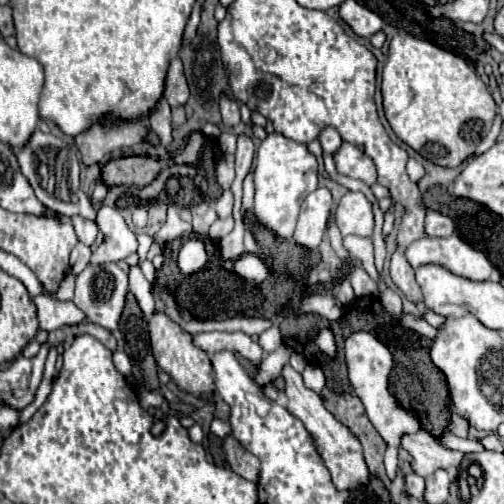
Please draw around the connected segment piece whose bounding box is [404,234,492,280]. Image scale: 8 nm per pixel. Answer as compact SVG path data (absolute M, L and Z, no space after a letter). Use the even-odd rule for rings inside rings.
M456 234L446 236L446 246L422 246L422 240L414 240L406 246L406 260L412 268L420 264L440 264L458 276L470 280L488 280L492 272L490 260L460 240Z

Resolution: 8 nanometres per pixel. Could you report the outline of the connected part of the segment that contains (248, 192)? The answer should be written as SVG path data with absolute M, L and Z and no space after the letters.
M248 174L248 176L246 176L246 180L244 180L242 212L250 212L250 210L252 210L252 200L254 200L254 182L252 182L252 174Z

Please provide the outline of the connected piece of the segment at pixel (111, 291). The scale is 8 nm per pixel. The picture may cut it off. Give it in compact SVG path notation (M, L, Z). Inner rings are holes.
M102 264L102 266L88 266L84 272L76 276L76 296L74 304L86 314L86 318L94 324L100 324L108 330L118 328L124 304L128 294L128 274L116 264Z

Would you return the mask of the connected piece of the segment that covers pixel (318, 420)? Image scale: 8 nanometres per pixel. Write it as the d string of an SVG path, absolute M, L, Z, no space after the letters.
M284 366L282 368L282 376L286 380L286 398L288 398L288 412L294 414L296 418L300 418L304 422L304 426L310 430L310 434L316 440L316 448L320 452L320 456L324 458L326 468L332 474L334 484L340 490L354 489L358 486L366 486L370 480L370 472L368 466L364 462L364 452L362 452L362 444L360 440L350 432L348 426L344 426L340 420L336 420L322 404L322 398L308 390L302 382L302 376L292 368L292 366Z

